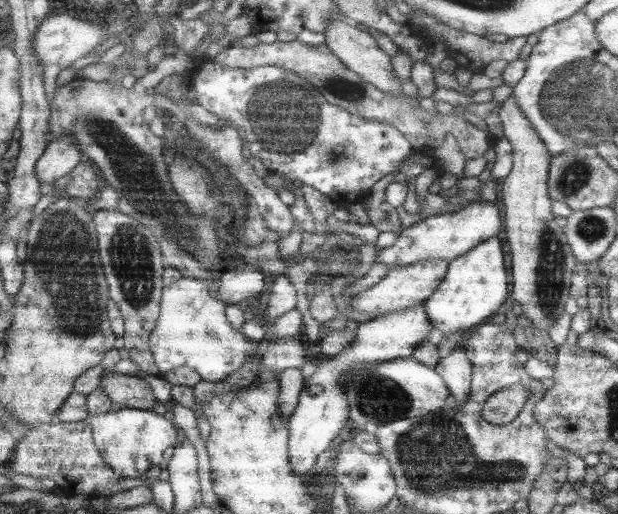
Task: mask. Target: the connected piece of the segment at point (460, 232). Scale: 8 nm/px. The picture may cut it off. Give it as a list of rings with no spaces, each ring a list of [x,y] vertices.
[[[473,201],[470,204],[462,203],[459,211],[432,215],[419,220],[411,227],[400,230],[400,236],[393,246],[384,248],[376,254],[376,260],[386,266],[386,270],[406,268],[414,262],[424,260],[448,260],[449,262],[466,254],[482,244],[486,239],[497,237],[502,228],[502,216],[494,202]]]

